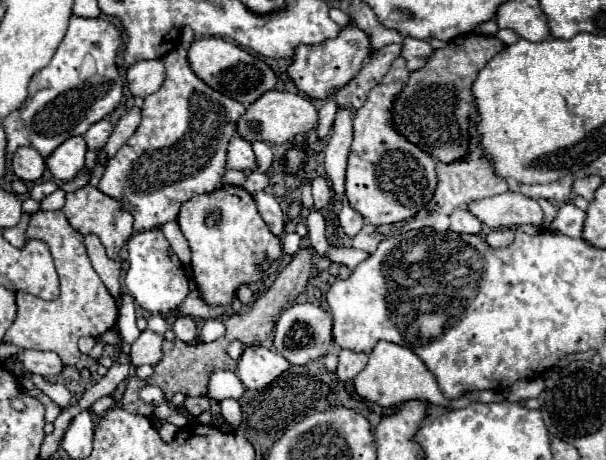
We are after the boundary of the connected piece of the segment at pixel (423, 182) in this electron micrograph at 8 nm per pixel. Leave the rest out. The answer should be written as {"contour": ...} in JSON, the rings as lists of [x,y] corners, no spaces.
{"contour":[[[401,80],[373,86],[367,102],[357,108],[353,116],[355,138],[347,164],[345,196],[349,204],[375,226],[393,224],[415,216],[433,198],[437,186],[435,160],[421,148],[409,144],[393,128],[389,110],[401,88]]]}

